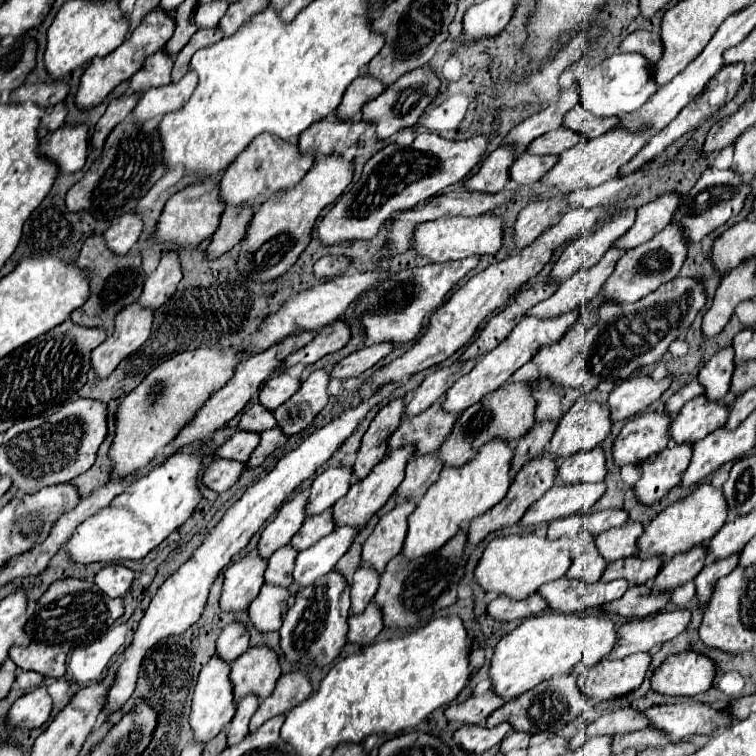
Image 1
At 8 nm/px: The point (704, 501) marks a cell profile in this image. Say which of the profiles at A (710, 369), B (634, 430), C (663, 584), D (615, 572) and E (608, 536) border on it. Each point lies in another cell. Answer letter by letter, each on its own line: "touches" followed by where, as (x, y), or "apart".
A: apart
B: apart
C: touches (685, 551)
D: touches (650, 557)
E: touches (638, 539)

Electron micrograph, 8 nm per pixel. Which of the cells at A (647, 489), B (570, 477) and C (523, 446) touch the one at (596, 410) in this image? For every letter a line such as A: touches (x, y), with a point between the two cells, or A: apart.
A: apart
B: touches (579, 451)
C: touches (552, 435)

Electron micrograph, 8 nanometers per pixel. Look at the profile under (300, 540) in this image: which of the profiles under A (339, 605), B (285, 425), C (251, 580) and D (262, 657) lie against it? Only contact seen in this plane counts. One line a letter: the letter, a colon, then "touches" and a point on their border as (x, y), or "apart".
A: apart
B: apart
C: apart
D: apart

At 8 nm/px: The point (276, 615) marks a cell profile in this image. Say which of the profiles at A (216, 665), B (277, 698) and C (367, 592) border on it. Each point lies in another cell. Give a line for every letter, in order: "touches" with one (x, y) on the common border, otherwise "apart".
A: apart
B: apart
C: apart

